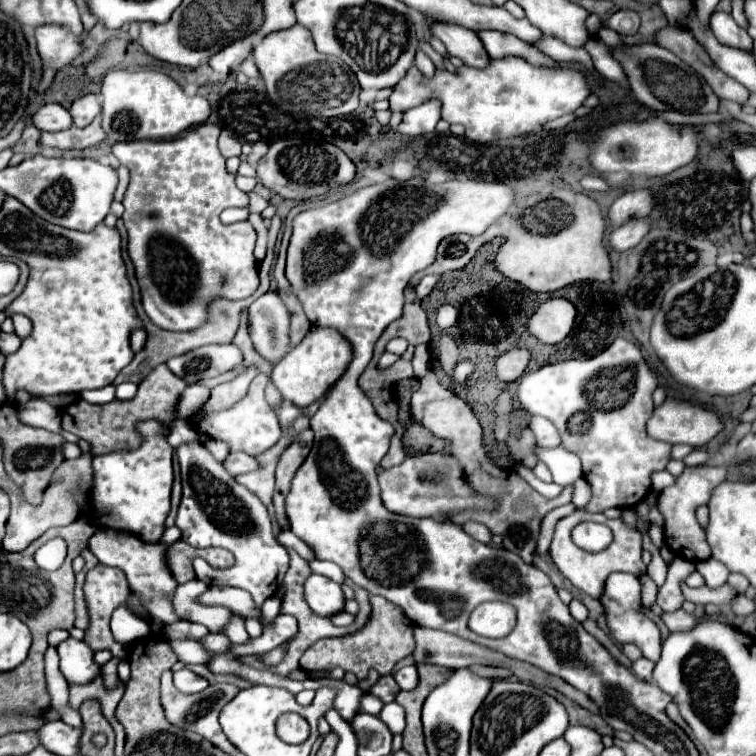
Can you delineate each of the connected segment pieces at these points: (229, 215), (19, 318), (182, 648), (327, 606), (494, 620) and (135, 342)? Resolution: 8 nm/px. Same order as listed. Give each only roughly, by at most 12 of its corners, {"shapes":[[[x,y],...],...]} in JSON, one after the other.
{"shapes":[[[225,209],[221,213],[223,223],[245,221],[249,209]],[[15,315],[15,333],[25,339],[31,333],[31,321],[25,315]],[[175,641],[171,649],[183,663],[207,663],[211,653],[199,641]],[[311,573],[305,601],[323,617],[343,609],[341,585]],[[481,603],[469,629],[483,637],[503,637],[515,627],[507,603]],[[135,329],[130,335],[134,353],[142,350],[147,340],[144,330]]]}

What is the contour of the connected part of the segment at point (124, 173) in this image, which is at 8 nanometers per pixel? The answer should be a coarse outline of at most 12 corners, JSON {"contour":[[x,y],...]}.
{"contour":[[119,167],[119,187],[115,191],[115,201],[123,201],[129,185],[127,167]]}

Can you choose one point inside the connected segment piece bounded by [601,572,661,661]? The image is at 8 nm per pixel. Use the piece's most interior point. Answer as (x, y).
(622, 599)

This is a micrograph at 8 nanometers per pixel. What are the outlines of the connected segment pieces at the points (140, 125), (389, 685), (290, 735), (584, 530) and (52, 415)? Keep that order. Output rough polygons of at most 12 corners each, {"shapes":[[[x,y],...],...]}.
{"shapes":[[[109,71],[103,131],[171,139],[205,123],[207,99],[159,71]],[[393,675],[381,677],[367,693],[383,703],[395,701],[399,685]],[[297,713],[277,719],[279,739],[299,745],[309,737],[309,723]],[[579,523],[573,543],[589,553],[609,547],[611,529]],[[43,399],[19,409],[19,421],[61,433],[71,443],[79,437],[61,431],[61,413]]]}

